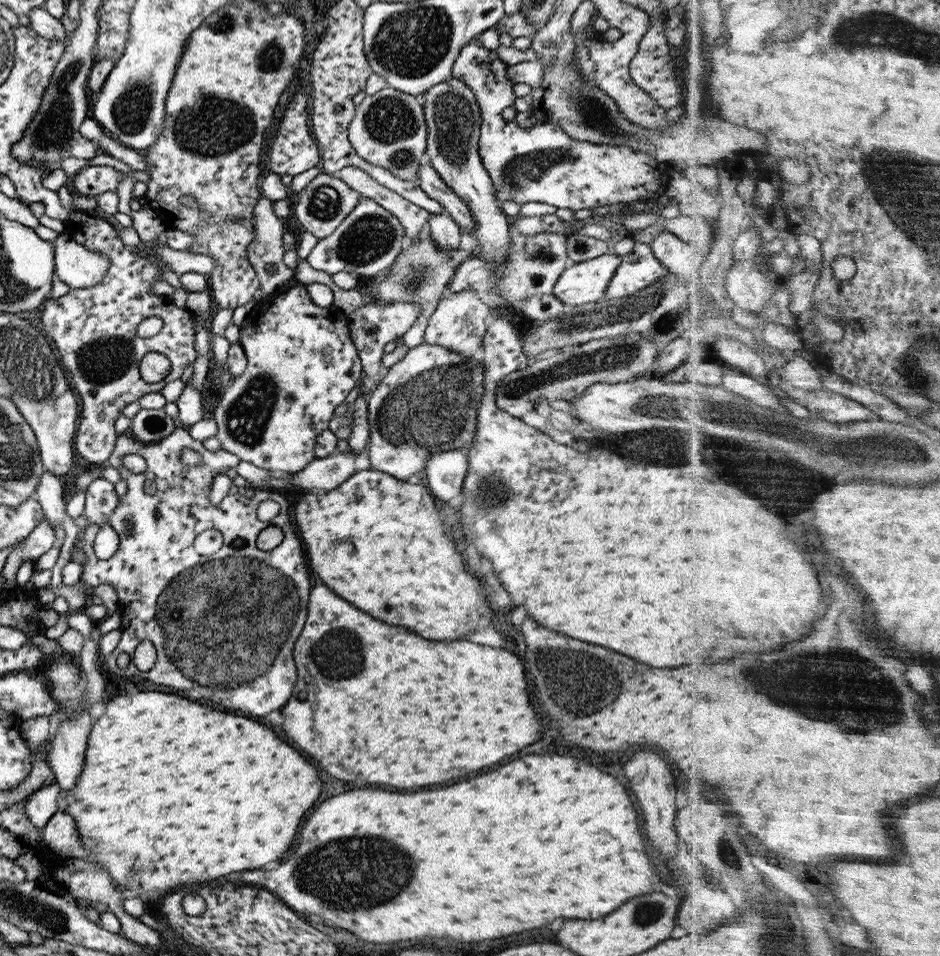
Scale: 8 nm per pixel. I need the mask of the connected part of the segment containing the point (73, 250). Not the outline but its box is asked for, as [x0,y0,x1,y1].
[54,234,109,288]

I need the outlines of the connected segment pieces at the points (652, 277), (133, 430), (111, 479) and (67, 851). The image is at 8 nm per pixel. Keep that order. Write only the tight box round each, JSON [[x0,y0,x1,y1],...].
[[601,242,667,301],[127,409,177,442],[84,465,119,527],[41,812,85,859]]

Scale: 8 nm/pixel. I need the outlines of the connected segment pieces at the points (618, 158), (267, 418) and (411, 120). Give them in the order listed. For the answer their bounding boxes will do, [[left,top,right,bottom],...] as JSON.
[[451,40,672,212],[213,285,362,474],[348,87,426,185]]

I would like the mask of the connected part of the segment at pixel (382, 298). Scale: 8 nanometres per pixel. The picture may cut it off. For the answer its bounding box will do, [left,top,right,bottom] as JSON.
[376,229,470,348]

